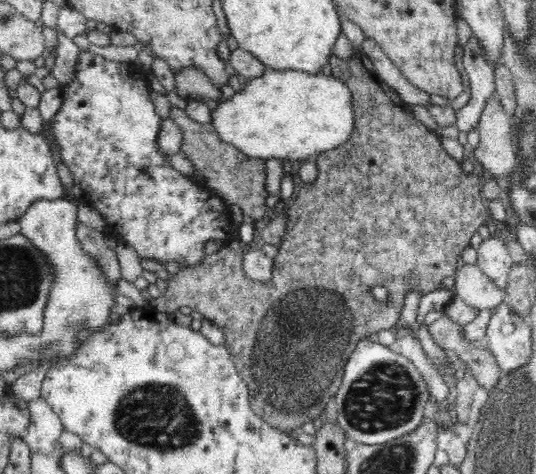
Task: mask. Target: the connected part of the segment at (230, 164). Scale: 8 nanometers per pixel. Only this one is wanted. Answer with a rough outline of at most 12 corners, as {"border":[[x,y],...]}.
{"border":[[174,103],[180,151],[229,206],[266,218],[265,161]]}

